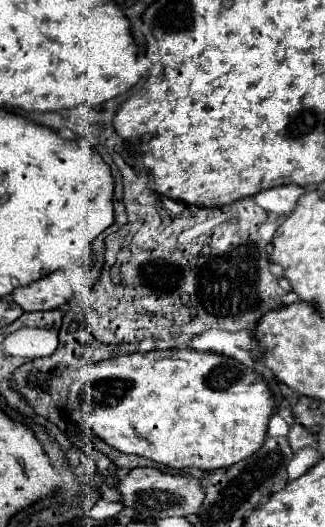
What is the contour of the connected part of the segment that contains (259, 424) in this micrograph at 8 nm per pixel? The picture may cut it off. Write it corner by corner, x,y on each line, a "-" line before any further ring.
189,348
151,350
81,368
63,410
71,422
89,426
123,454
145,456
171,470
217,470
261,448
273,396
253,368
233,358

